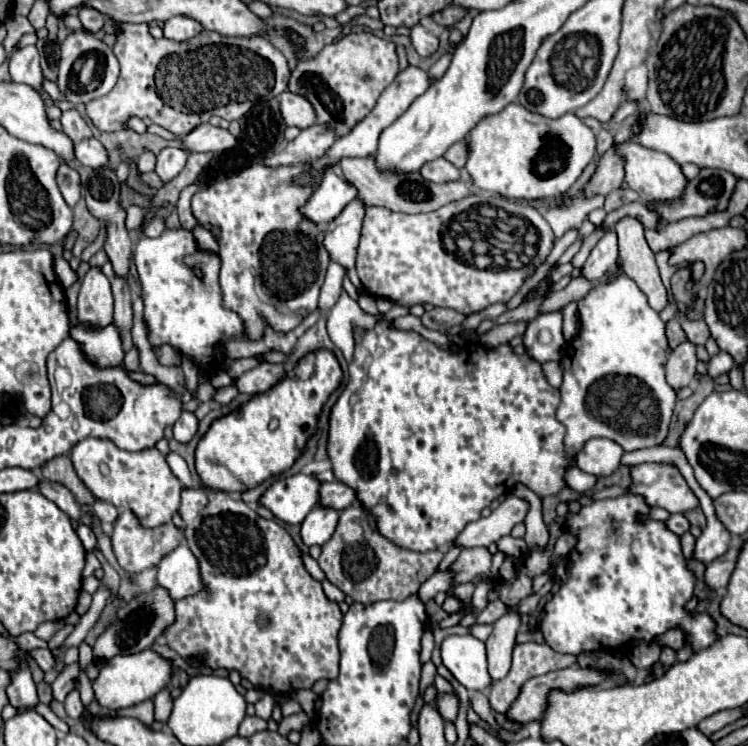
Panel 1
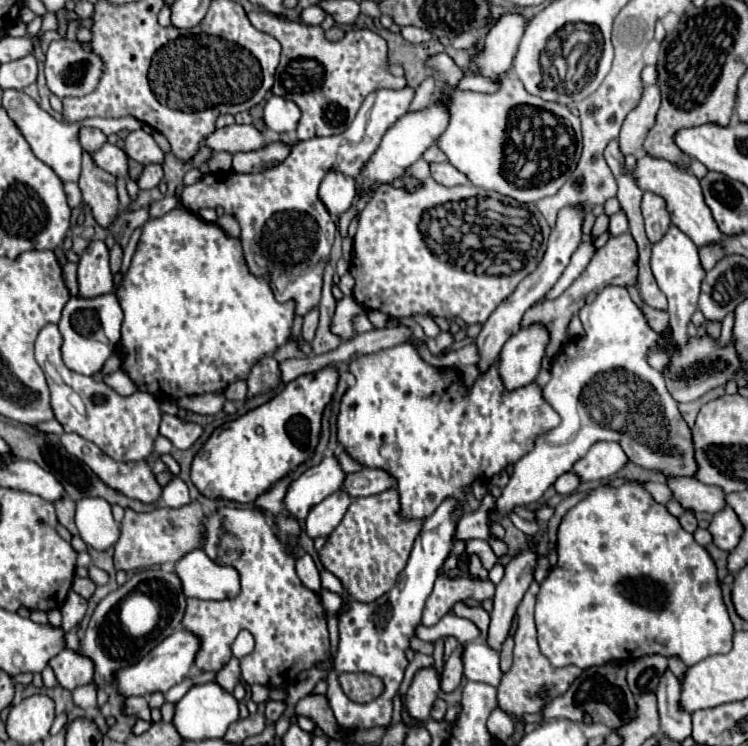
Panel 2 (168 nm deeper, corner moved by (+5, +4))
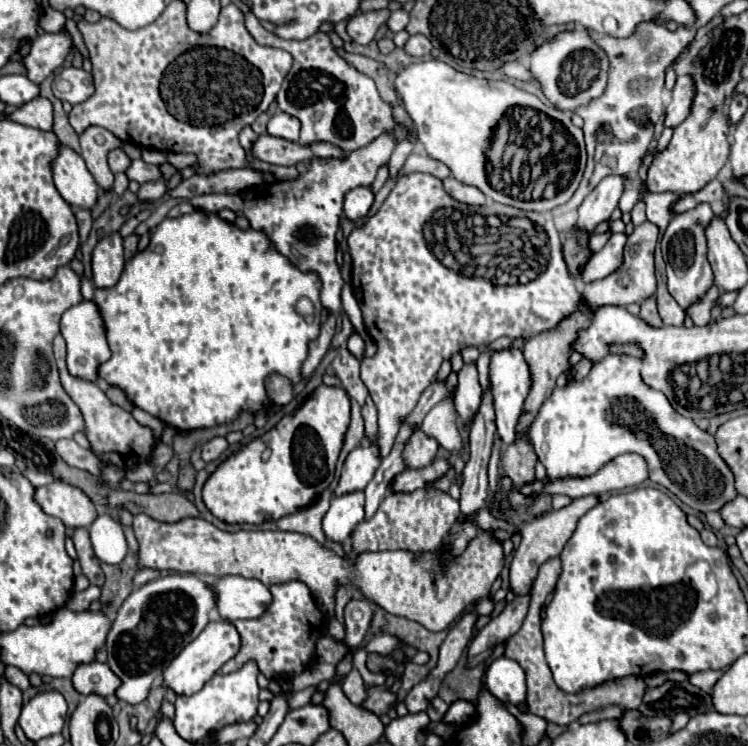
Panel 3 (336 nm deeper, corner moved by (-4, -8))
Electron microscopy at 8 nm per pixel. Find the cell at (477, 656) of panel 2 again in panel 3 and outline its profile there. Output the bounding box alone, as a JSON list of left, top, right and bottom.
[485,658,527,704]

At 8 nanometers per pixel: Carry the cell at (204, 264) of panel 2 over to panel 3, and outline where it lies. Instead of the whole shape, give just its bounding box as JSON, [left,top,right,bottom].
[93,210,321,430]

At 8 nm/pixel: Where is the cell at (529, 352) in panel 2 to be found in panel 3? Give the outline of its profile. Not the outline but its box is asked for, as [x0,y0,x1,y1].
[489,348,531,444]

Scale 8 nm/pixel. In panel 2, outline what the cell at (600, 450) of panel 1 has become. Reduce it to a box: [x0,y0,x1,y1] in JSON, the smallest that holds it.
[574,442,628,480]

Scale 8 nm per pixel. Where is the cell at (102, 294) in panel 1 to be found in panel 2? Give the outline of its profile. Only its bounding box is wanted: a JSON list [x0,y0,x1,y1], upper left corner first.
[78,242,114,298]

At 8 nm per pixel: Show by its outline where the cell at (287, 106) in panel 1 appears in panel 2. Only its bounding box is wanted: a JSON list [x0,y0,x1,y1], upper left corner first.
[264,96,300,132]

